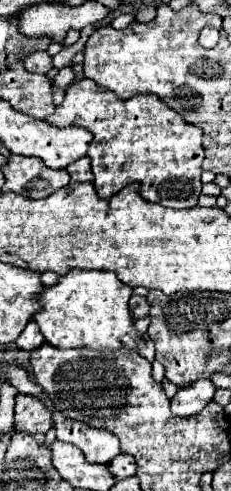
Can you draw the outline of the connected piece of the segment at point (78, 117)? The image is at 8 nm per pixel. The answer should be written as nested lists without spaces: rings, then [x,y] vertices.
[[[80,79],[66,89],[64,101],[46,121],[56,127],[78,125],[94,135],[88,157],[92,159],[94,187],[102,199],[130,183],[140,183],[142,197],[152,203],[174,209],[196,205],[202,189],[202,129],[186,123],[160,97],[150,93],[122,101],[92,79]]]

